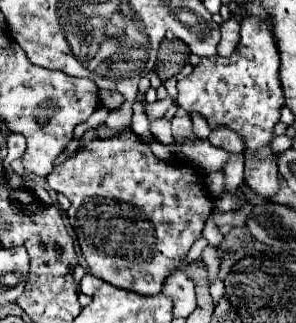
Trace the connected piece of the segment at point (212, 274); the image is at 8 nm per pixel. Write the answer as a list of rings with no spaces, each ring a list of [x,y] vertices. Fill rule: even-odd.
[[[208,245],[202,253],[202,260],[207,265],[209,282],[211,283],[211,281],[217,277],[219,272],[220,262],[218,259],[217,248]]]

